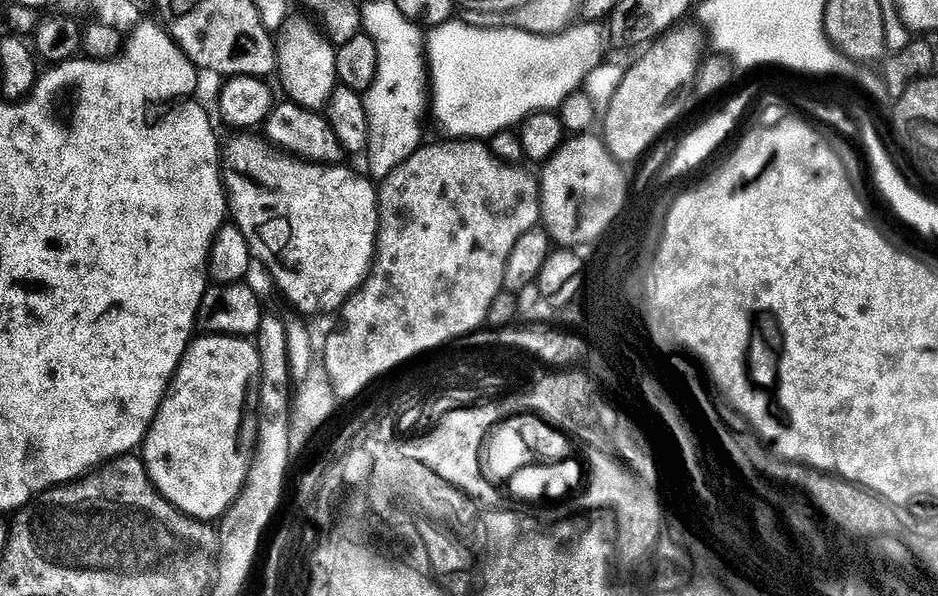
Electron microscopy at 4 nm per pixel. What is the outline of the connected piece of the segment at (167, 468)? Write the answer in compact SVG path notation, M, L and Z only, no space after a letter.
M200 334L189 344L142 445L142 459L154 486L178 511L216 522L232 509L248 477L249 450L256 447L260 413L248 408L248 396L255 397L259 390L260 355L251 339Z

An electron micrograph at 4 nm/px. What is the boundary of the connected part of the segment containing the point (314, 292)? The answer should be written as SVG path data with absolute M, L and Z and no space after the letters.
M250 134L233 136L236 137L229 144L227 141L222 152L222 175L224 187L228 194L231 223L236 224L238 230L242 230L253 257L259 263L260 260L264 263L265 270L276 279L281 294L297 308L293 308L297 313L311 318L310 316L316 316L319 312L334 311L333 313L335 313L337 310L343 309L344 303L364 285L364 279L372 271L372 261L376 258L376 235L380 233L380 198L377 185L367 175L361 174L359 176L358 173L351 172L348 168L336 168L340 166L332 162L309 162L291 154L281 154L267 143L264 145L260 141L254 140Z

